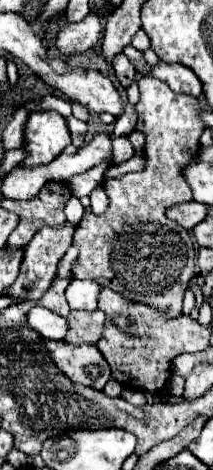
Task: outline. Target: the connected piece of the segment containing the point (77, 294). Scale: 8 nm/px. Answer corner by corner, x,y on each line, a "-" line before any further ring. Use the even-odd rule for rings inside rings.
72,279
72,283
66,289
66,301
68,301
70,309
92,311
92,309
96,309
96,301
98,301
98,291
100,289
102,287
96,281

